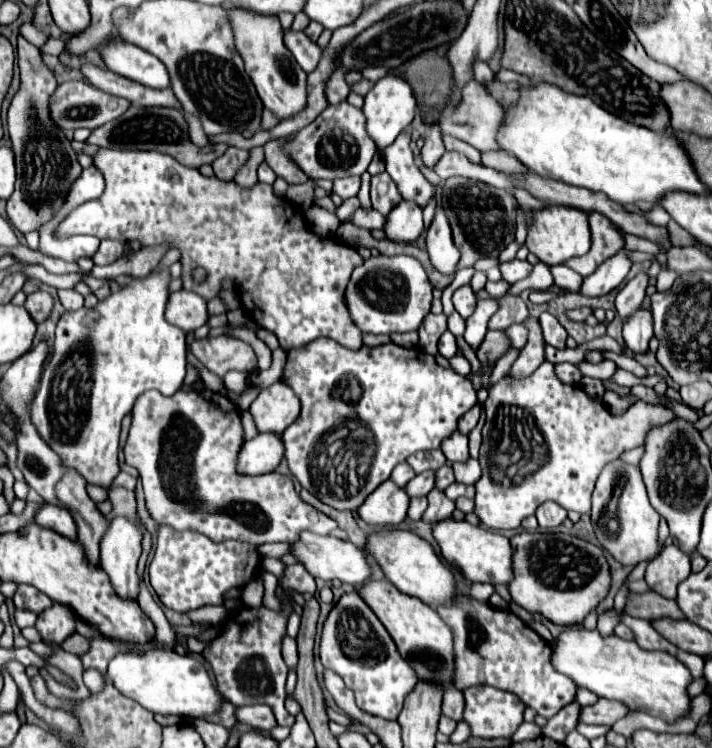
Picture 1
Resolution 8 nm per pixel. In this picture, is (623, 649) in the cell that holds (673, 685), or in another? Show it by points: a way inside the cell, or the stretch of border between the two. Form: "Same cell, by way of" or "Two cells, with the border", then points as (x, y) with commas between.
Same cell, by way of (634, 667)

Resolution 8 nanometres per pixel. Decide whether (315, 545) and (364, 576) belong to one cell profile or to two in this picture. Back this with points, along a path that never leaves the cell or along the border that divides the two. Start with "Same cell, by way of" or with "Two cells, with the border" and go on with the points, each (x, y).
Same cell, by way of (341, 559)

